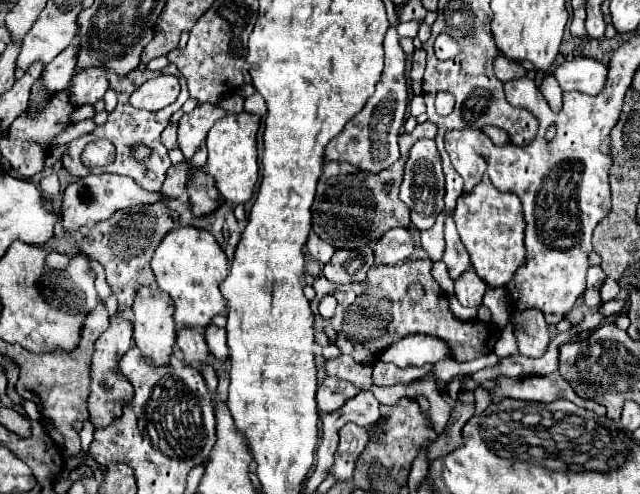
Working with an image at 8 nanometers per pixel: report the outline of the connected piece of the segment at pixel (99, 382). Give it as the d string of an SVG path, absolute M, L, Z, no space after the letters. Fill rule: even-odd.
M117 313L115 317L111 317L109 329L99 337L99 341L95 345L93 365L91 365L91 387L89 387L91 393L87 399L89 419L95 425L95 429L105 427L111 421L115 421L117 417L121 417L123 407L133 399L133 387L131 387L129 379L119 369L119 359L131 349L131 339L133 339L131 333L133 333L133 325L123 321L121 313Z

